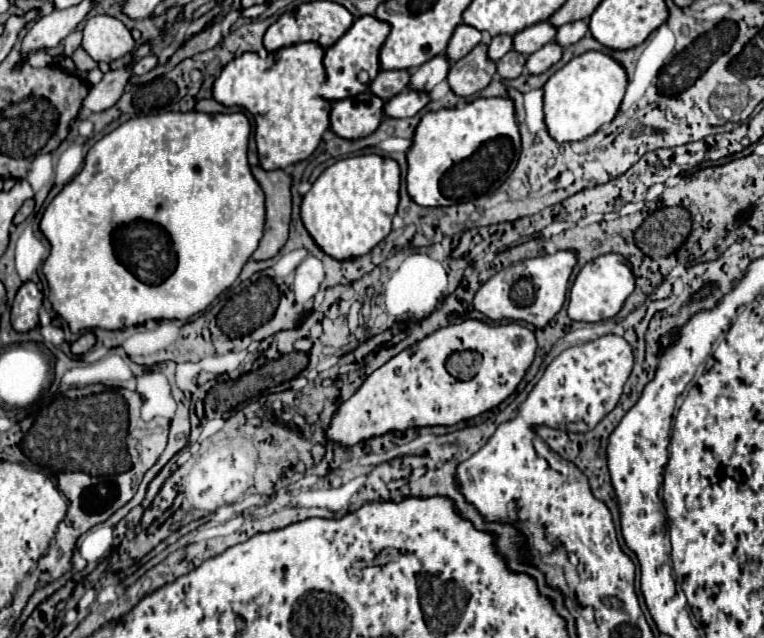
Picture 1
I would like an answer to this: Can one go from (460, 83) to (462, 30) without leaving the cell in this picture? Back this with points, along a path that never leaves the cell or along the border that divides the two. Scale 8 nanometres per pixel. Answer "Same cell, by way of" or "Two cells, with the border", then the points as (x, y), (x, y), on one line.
Two cells, with the border (450, 64), (455, 64), (459, 59), (468, 55), (484, 40)

